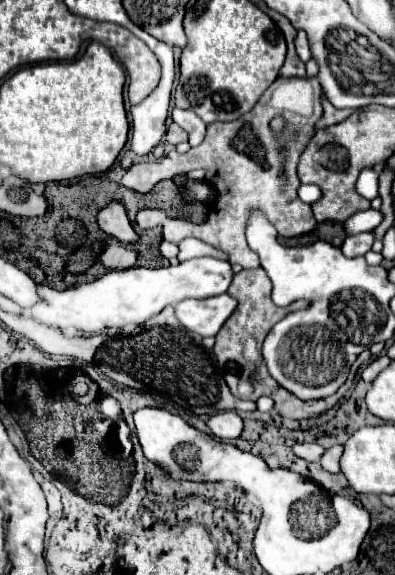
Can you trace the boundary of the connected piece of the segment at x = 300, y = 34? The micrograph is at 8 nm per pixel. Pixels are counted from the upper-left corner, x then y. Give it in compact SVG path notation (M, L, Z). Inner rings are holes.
M298 30L295 38L296 52L304 62L310 60L310 47L306 32Z

